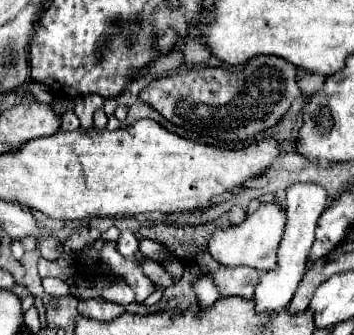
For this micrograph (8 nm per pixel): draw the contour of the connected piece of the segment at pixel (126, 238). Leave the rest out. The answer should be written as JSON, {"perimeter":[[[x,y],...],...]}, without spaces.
{"perimeter":[[[121,231],[121,235],[119,235],[119,241],[115,243],[117,245],[117,251],[123,255],[123,257],[133,257],[133,255],[137,255],[137,251],[139,251],[139,241],[135,239],[135,235],[131,233],[131,231]]]}

